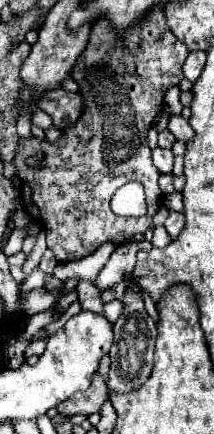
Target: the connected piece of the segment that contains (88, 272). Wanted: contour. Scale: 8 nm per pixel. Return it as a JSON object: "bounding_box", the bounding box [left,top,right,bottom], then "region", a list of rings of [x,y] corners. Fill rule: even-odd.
{"bounding_box":[53,242,115,282],"region":[[[107,242],[103,246],[99,246],[99,250],[95,250],[93,254],[81,258],[81,260],[73,260],[67,264],[57,264],[57,268],[53,270],[53,276],[59,280],[67,280],[67,278],[79,278],[79,280],[89,280],[95,282],[99,270],[109,260],[115,244]]]}

